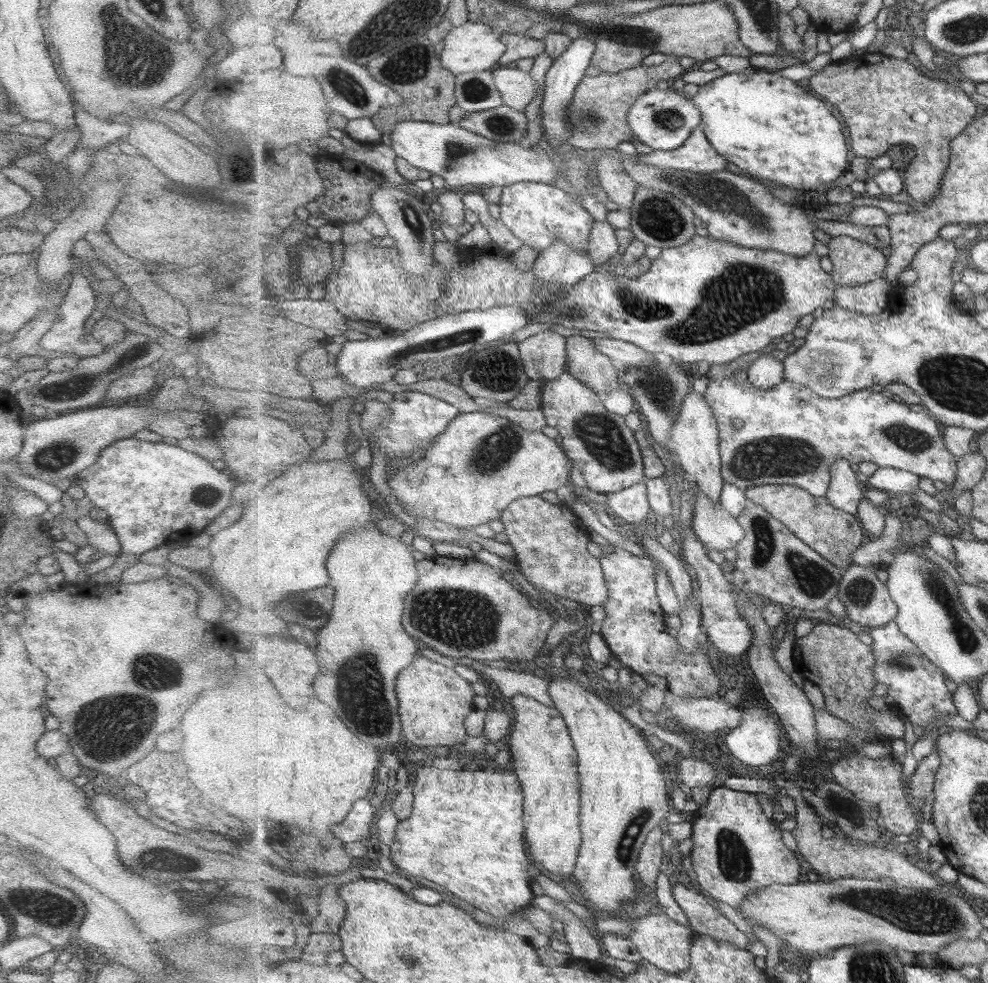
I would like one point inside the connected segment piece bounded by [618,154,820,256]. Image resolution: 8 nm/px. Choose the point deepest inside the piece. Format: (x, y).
(734, 208)

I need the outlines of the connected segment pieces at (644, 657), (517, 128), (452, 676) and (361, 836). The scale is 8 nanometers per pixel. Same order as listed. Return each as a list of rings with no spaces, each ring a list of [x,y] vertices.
[[[614,546],[614,551],[600,558],[604,568],[604,577],[608,581],[609,598],[603,604],[606,617],[602,621],[602,630],[599,633],[612,652],[613,658],[626,665],[631,671],[641,675],[648,685],[653,685],[661,691],[669,692],[680,698],[690,699],[695,697],[718,696],[719,688],[725,684],[713,666],[709,664],[709,656],[704,652],[695,654],[683,654],[679,650],[679,642],[675,636],[667,634],[665,628],[665,612],[660,605],[660,597],[657,590],[657,562],[648,555],[634,556],[621,547]]]
[[[503,105],[491,110],[466,113],[459,124],[470,132],[505,143],[521,143],[527,138],[525,111]]]
[[[419,655],[409,668],[405,668],[405,672],[401,672],[397,692],[403,718],[403,732],[409,742],[417,744],[419,749],[439,752],[463,746],[468,734],[465,719],[476,709],[473,698],[477,694],[472,684],[463,676],[459,676],[453,667]]]
[[[369,797],[356,800],[353,808],[349,811],[346,819],[332,828],[331,832],[342,842],[366,842],[371,836],[369,828],[371,828],[371,820],[373,816],[378,814],[380,807],[373,807],[369,802]]]

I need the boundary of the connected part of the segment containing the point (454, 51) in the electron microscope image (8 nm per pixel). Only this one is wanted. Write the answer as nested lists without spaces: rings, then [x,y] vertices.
[[[466,22],[444,39],[442,66],[456,76],[497,68],[506,46],[485,23]]]

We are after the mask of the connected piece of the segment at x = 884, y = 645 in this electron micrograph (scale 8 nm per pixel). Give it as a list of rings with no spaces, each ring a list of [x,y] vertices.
[[[895,621],[885,627],[873,629],[870,634],[873,640],[875,654],[875,676],[877,682],[887,686],[889,693],[895,699],[895,706],[908,718],[912,724],[927,728],[927,724],[941,715],[957,715],[957,707],[951,690],[947,688],[944,672],[931,660],[924,656],[921,650],[901,632]]]

